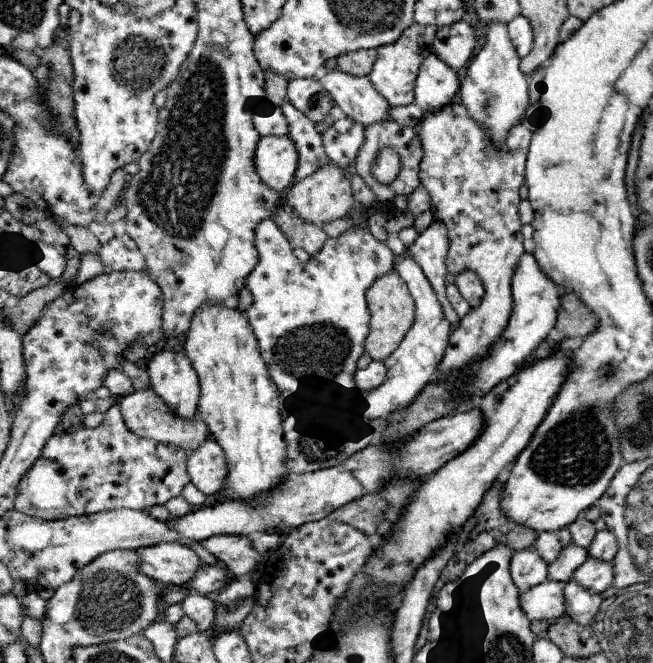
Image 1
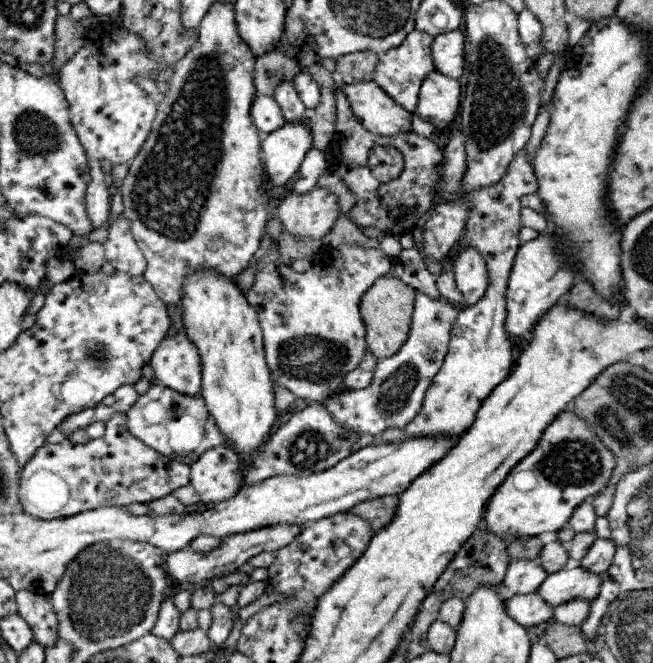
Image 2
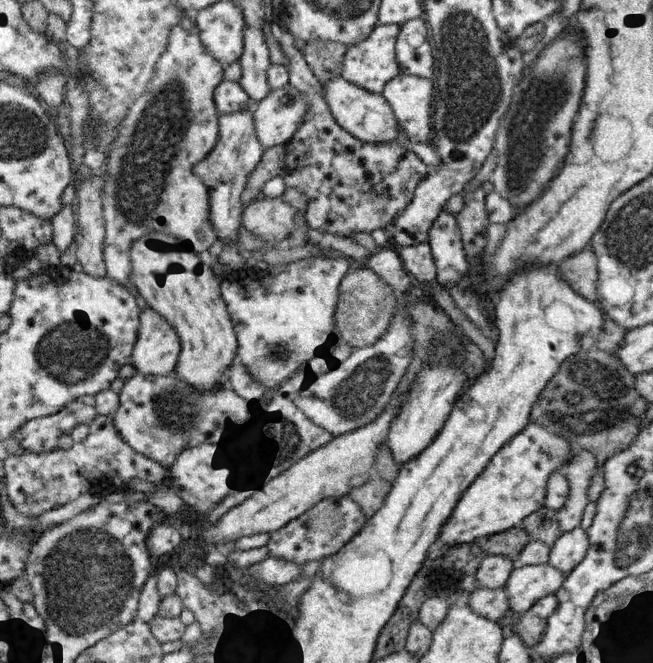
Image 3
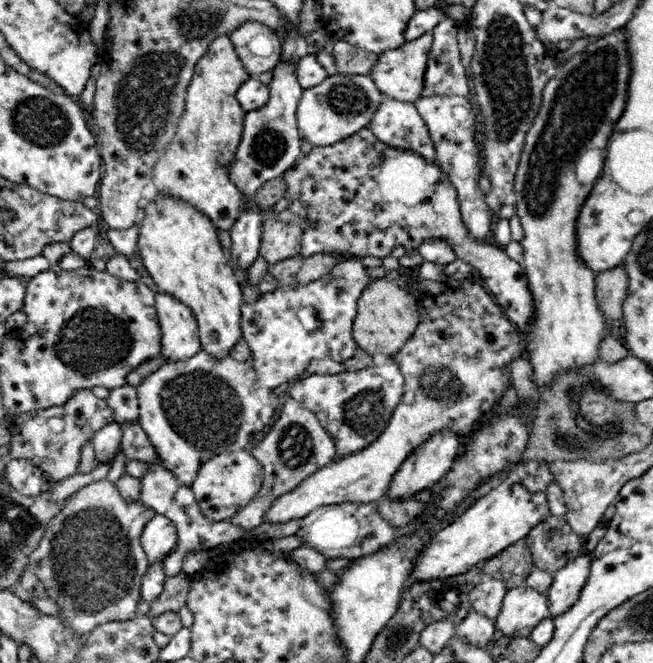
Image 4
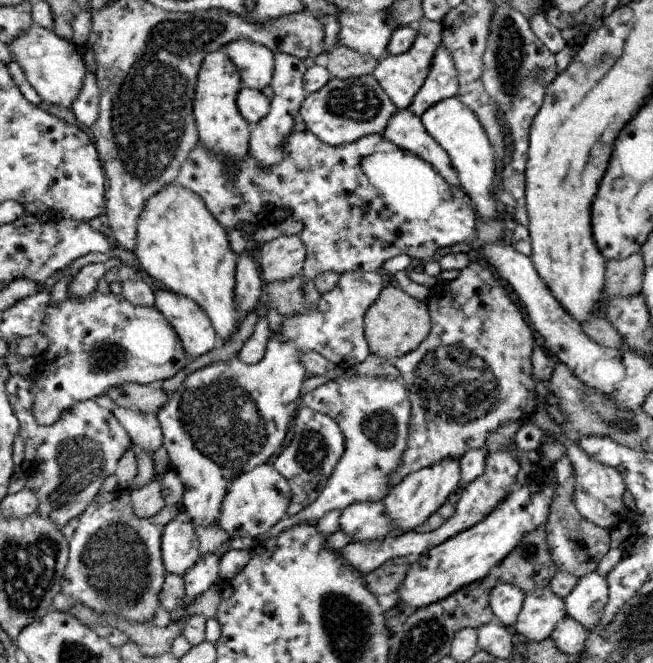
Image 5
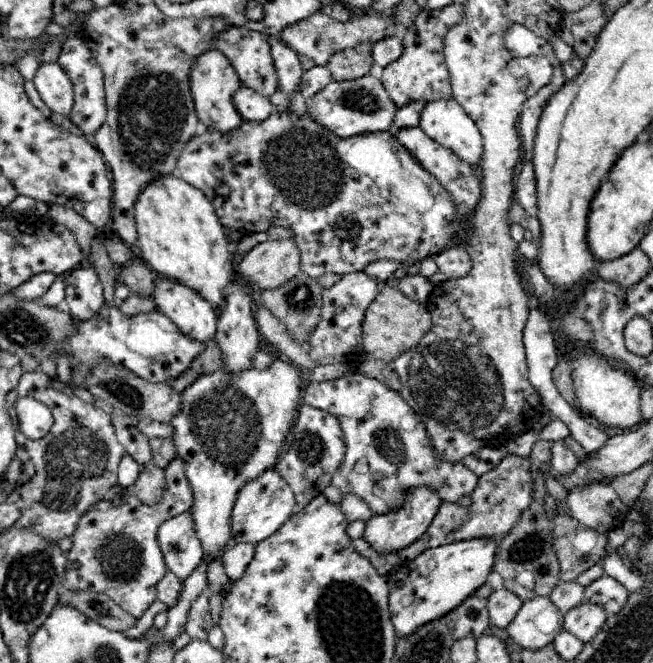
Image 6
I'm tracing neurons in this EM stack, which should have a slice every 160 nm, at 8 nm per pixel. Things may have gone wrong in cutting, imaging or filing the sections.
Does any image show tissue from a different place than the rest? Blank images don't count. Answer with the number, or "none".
none

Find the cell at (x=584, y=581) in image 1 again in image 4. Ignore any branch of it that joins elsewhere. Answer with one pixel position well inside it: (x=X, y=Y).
(x=524, y=609)

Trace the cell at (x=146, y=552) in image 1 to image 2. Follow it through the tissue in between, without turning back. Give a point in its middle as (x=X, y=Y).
(x=186, y=566)

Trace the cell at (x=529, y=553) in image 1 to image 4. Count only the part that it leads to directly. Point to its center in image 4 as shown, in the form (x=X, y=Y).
(x=488, y=599)

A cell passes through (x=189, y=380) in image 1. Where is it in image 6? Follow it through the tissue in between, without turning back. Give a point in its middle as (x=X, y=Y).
(x=190, y=311)

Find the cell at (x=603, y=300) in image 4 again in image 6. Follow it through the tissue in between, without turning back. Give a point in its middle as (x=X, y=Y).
(x=626, y=272)

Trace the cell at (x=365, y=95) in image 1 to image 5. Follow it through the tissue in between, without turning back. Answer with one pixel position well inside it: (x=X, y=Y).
(x=407, y=130)

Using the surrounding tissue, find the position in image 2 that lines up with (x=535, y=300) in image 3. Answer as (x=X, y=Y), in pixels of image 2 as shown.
(x=563, y=314)

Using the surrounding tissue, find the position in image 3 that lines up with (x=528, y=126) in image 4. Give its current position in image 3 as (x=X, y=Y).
(x=499, y=110)

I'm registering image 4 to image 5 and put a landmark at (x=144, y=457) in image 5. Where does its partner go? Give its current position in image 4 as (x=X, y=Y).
(x=128, y=443)

